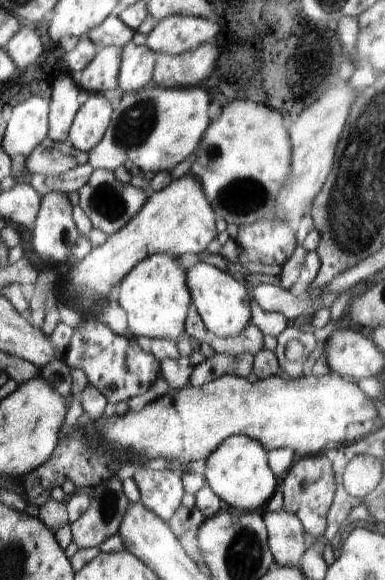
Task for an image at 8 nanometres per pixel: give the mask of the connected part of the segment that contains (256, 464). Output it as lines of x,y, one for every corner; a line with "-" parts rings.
230,436
206,462
205,481
210,489
236,512
254,512
276,491
276,477
268,465
267,451
259,442
246,436

